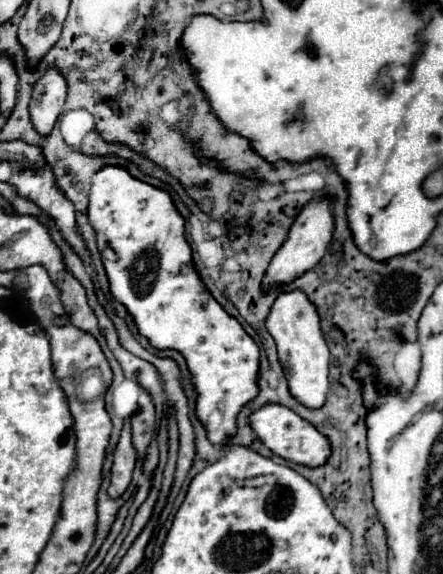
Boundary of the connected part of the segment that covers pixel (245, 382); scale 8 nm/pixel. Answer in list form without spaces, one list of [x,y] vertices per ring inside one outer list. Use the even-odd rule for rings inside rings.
[[[103,167],[93,177],[89,195],[89,223],[97,237],[97,247],[103,257],[113,299],[127,307],[139,335],[143,335],[151,347],[175,349],[185,357],[191,383],[197,393],[195,413],[207,431],[207,439],[211,443],[223,443],[237,429],[235,417],[239,409],[257,395],[259,347],[245,333],[239,321],[227,315],[203,287],[197,271],[193,269],[191,247],[185,239],[185,221],[177,213],[171,197],[161,189],[133,179],[123,167]]]

